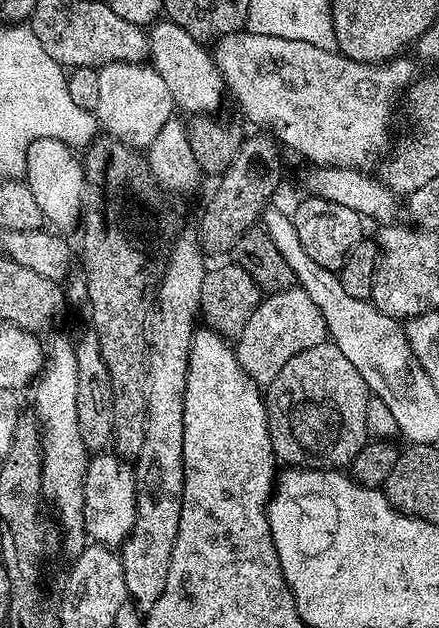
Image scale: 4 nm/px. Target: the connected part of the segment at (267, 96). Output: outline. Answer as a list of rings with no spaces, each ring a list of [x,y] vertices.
[[[249,31],[234,32],[228,36],[222,36],[214,45],[213,55],[215,64],[219,72],[223,75],[223,83],[226,91],[233,99],[239,103],[239,108],[255,124],[261,124],[262,129],[268,130],[279,141],[284,149],[292,148],[295,152],[300,152],[310,163],[315,166],[326,166],[329,168],[357,168],[360,170],[371,170],[375,163],[380,163],[379,155],[387,148],[387,135],[391,132],[391,103],[395,100],[395,95],[406,93],[416,79],[417,73],[407,58],[396,58],[386,66],[376,66],[374,64],[362,64],[356,60],[351,60],[338,50],[313,46],[309,42],[297,42],[293,38],[273,38],[269,34],[253,34]]]

